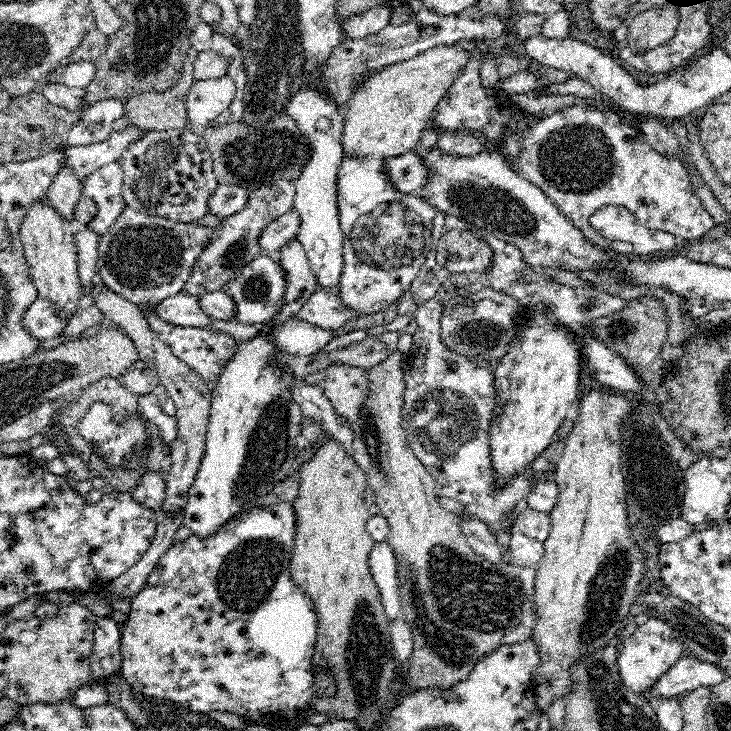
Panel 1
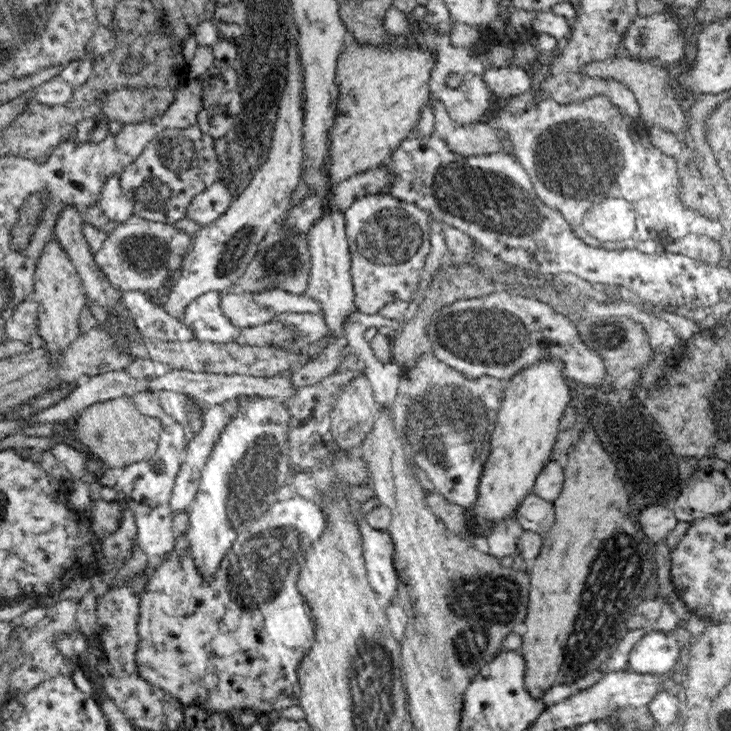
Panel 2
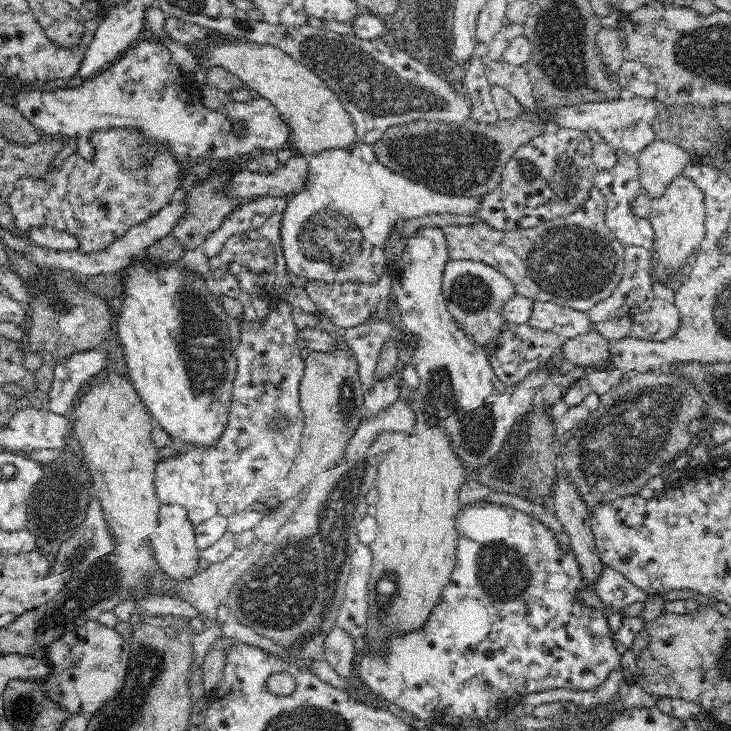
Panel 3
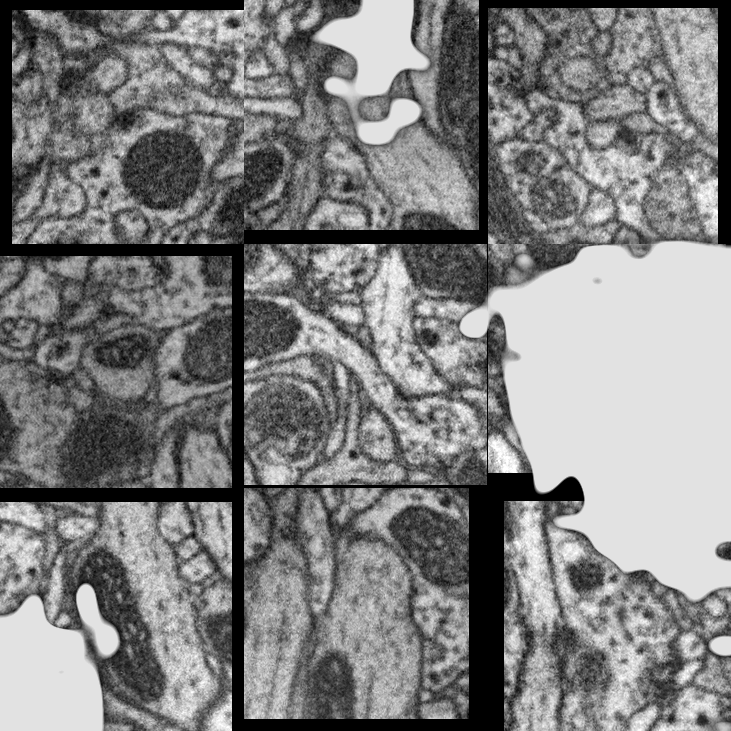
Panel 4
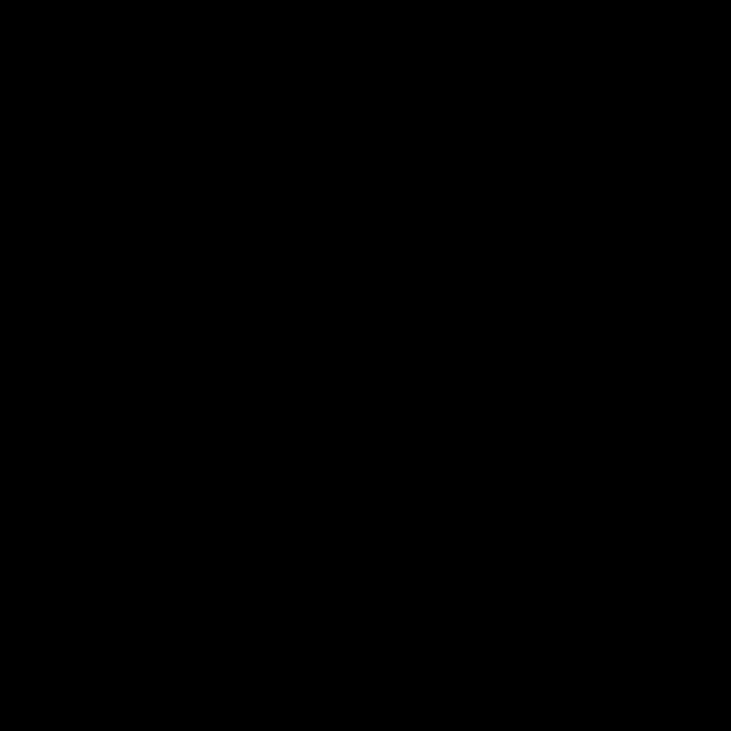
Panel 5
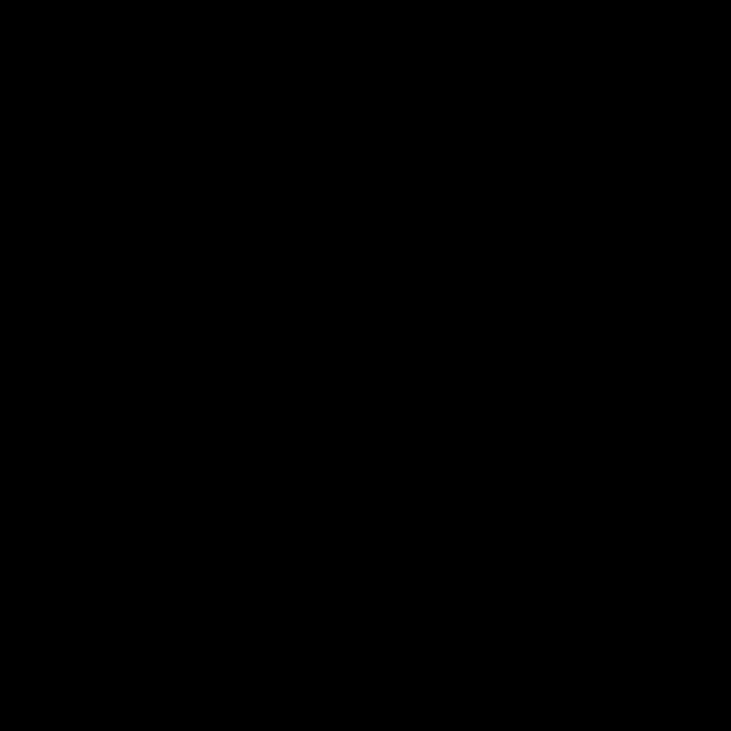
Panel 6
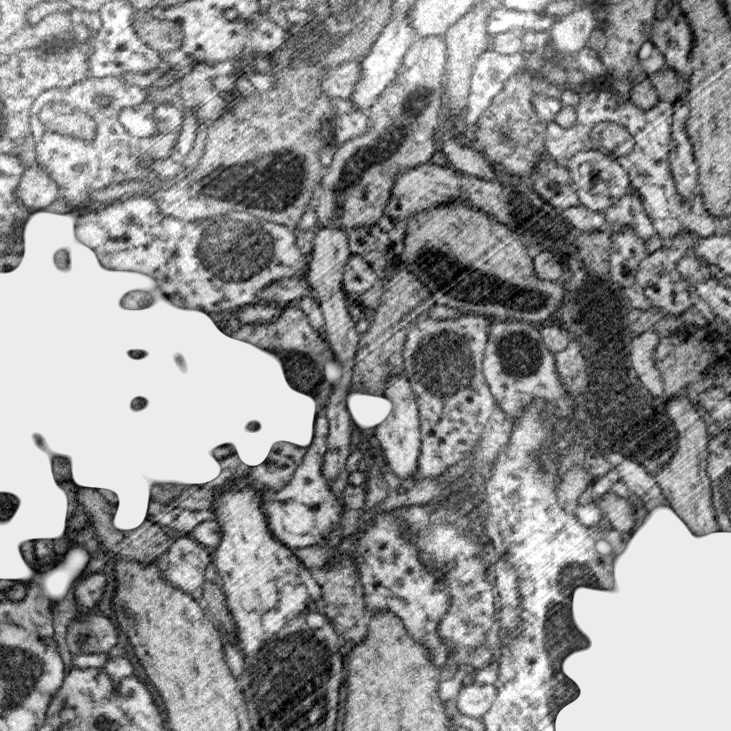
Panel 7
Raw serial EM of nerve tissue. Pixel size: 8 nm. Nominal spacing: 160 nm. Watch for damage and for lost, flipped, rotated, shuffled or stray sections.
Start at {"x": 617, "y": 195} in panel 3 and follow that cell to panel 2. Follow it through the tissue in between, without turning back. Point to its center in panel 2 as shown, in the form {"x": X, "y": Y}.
{"x": 116, "y": 207}

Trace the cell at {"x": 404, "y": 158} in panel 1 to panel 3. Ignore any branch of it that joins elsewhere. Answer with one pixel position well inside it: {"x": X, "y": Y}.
{"x": 289, "y": 179}

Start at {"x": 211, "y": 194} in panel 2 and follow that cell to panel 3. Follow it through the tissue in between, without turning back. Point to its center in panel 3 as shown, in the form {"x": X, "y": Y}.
{"x": 336, "y": 231}

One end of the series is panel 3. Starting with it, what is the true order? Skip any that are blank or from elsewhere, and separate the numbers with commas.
3, 1, 2, 4, 7

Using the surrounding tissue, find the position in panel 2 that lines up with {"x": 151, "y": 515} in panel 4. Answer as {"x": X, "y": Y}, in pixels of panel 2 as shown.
{"x": 567, "y": 501}

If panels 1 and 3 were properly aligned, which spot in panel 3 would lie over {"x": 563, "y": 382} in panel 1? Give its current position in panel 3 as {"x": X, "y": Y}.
{"x": 153, "y": 386}

